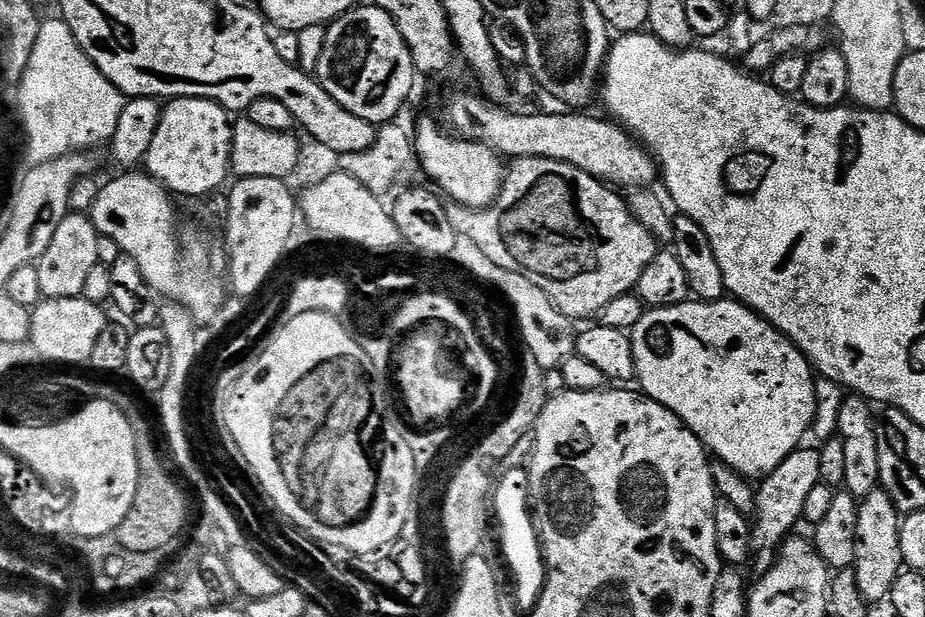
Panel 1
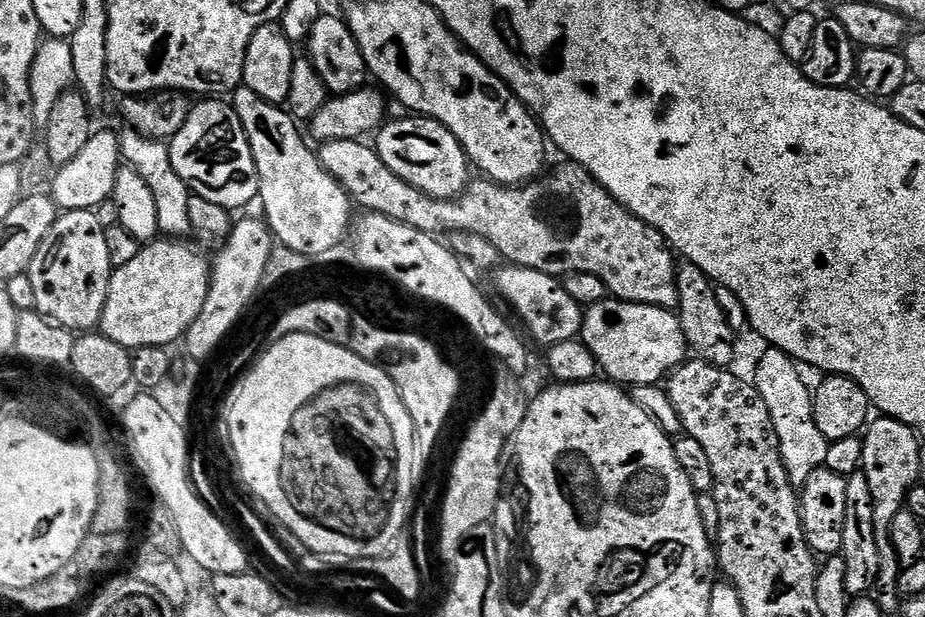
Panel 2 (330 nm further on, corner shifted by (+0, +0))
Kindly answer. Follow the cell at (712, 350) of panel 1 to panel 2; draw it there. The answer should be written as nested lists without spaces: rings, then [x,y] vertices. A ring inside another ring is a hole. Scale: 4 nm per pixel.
[[[609,298],[601,304],[591,305],[584,313],[582,339],[586,346],[590,346],[594,358],[600,363],[601,373],[609,381],[621,386],[660,384],[668,373],[680,367],[690,356],[688,339],[682,334],[680,317],[675,311],[653,304],[635,304],[629,300]]]

